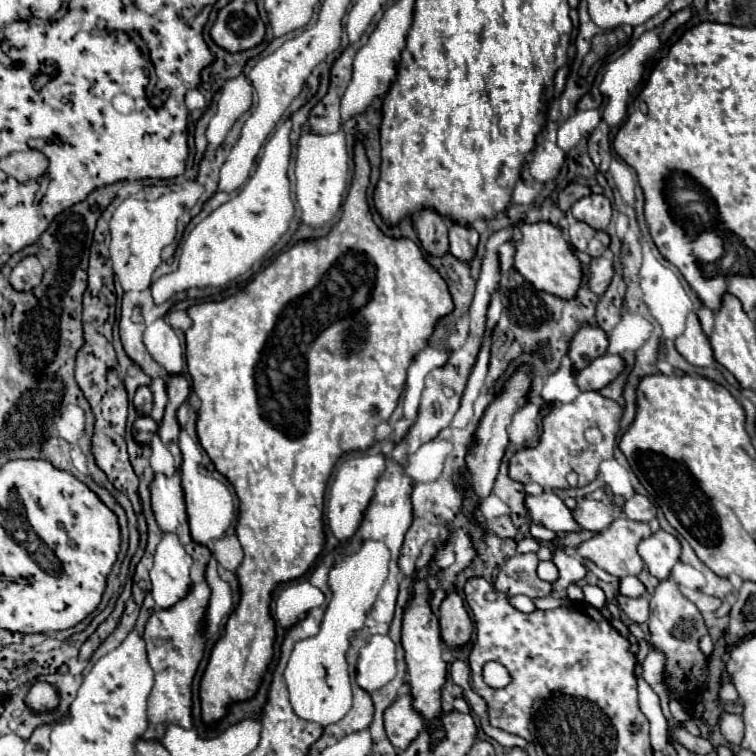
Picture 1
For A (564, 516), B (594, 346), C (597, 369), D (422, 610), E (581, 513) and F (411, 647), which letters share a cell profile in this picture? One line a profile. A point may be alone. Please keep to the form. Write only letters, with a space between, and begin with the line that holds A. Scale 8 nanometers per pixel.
A
B
C
D F
E

